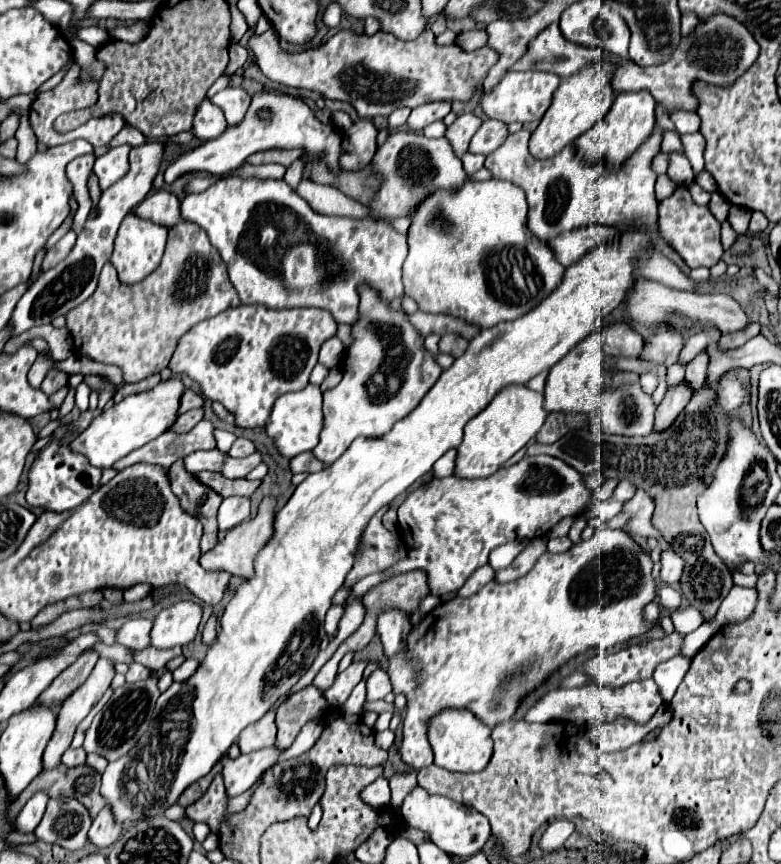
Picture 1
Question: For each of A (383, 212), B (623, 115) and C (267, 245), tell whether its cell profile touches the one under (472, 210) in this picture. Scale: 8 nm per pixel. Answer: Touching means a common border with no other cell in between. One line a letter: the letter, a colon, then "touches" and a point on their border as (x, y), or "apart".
A: touches (439, 192)
B: apart
C: touches (403, 263)

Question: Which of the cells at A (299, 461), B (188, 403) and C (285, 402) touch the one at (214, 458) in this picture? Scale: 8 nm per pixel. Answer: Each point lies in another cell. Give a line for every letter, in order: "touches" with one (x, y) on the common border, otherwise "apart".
A: apart
B: apart
C: apart

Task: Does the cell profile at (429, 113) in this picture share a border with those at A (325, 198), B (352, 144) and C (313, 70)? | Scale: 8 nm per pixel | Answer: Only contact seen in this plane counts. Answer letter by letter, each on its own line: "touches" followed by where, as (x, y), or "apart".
A: apart
B: apart
C: touches (433, 101)

